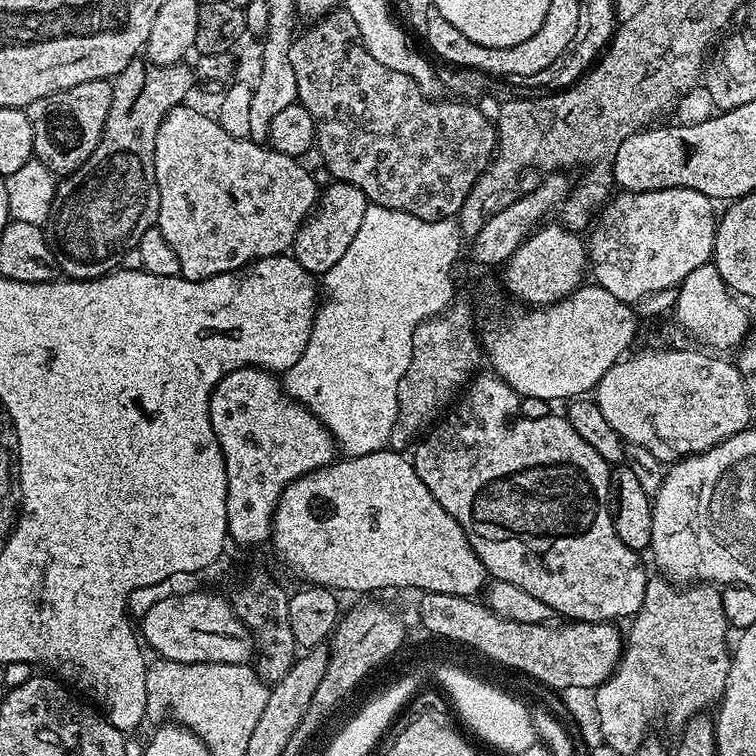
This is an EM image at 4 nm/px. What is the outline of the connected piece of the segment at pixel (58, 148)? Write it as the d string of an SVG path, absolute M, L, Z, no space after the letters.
M109 81L82 82L70 90L58 90L38 98L27 106L30 130L34 130L34 156L55 174L71 174L94 154L94 146L102 138L106 114L110 114L112 86Z

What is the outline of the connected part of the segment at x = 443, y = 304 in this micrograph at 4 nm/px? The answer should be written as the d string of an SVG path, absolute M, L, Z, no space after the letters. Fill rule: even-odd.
M369 204L366 210L366 218L362 218L362 226L358 234L354 234L354 242L350 242L350 250L330 266L328 272L322 276L322 292L328 295L328 301L321 303L316 309L316 320L310 330L310 342L306 342L306 350L302 350L302 358L294 362L294 366L283 373L282 387L293 400L304 405L309 412L314 413L321 422L328 427L332 439L341 449L345 448L348 456L361 456L371 452L379 452L379 444L382 444L386 436L391 436L394 420L398 414L398 382L402 374L405 374L410 365L411 336L415 328L427 317L439 315L451 303L454 293L452 284L452 267L456 264L456 236L458 237L458 224L455 219L427 220L418 218L414 214L406 214L402 210L390 210L386 206Z

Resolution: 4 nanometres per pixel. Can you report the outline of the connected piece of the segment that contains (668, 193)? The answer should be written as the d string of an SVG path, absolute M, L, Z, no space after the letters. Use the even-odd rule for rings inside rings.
M667 188L649 192L617 191L595 217L592 237L587 237L590 276L602 290L610 290L614 298L636 305L646 294L677 287L686 274L698 270L698 266L709 263L714 250L714 238L718 223L713 200L698 190L689 188Z

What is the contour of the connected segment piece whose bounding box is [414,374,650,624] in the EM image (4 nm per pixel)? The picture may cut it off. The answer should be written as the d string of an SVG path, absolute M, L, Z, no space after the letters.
M495 374L477 375L466 388L462 395L455 401L454 407L415 445L414 463L418 478L426 482L426 490L442 502L442 506L447 512L451 512L453 518L462 526L474 554L482 562L482 566L488 572L492 580L511 582L514 586L519 586L521 590L526 590L526 594L534 594L541 602L546 602L550 610L557 617L568 622L581 620L591 624L603 624L605 622L627 621L635 616L642 606L644 591L650 579L650 573L644 569L641 553L630 550L618 534L614 534L614 522L612 521L612 511L608 508L608 477L610 475L610 465L604 461L602 454L590 446L579 436L578 430L570 426L570 422L559 414L553 414L546 418L526 418L520 414L521 396L509 386L500 376Z

